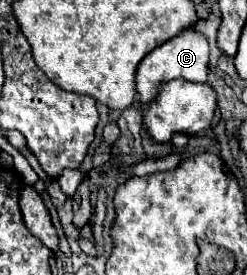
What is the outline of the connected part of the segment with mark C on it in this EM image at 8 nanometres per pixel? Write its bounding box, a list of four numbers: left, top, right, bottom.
[135,29,209,105]

